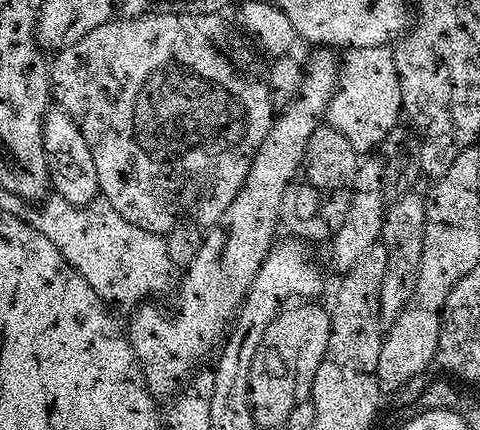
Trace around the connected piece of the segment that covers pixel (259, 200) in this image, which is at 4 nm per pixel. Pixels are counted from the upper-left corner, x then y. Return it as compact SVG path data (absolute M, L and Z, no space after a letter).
M317 46L309 57L304 57L303 82L299 86L299 94L290 104L284 105L276 113L271 130L267 130L267 138L259 146L251 166L247 170L247 178L241 189L235 194L231 206L223 210L223 214L214 224L208 225L195 258L184 269L185 277L176 285L177 308L156 308L156 303L142 302L132 309L133 317L127 324L127 335L131 342L131 350L135 350L135 358L141 363L149 393L154 398L172 398L188 385L197 375L205 359L214 355L215 349L225 340L231 325L251 290L251 282L255 282L255 274L259 274L259 266L267 258L269 249L275 243L273 231L279 228L281 203L287 186L301 169L301 163L307 150L307 142L317 128L322 127L332 96L337 90L339 56L334 49Z

